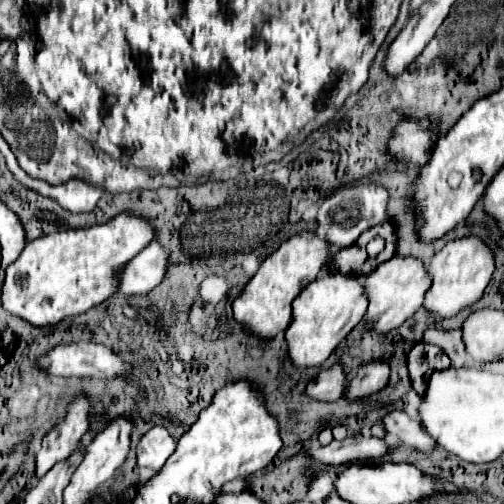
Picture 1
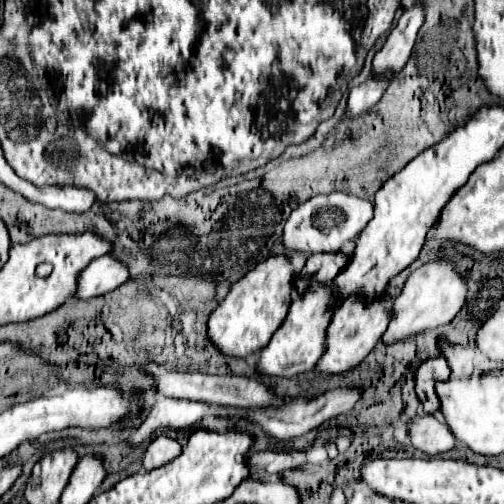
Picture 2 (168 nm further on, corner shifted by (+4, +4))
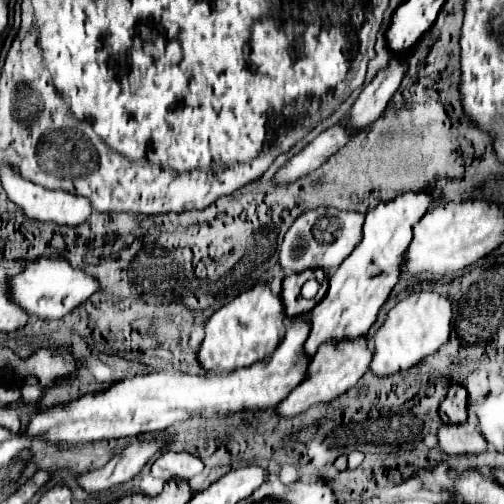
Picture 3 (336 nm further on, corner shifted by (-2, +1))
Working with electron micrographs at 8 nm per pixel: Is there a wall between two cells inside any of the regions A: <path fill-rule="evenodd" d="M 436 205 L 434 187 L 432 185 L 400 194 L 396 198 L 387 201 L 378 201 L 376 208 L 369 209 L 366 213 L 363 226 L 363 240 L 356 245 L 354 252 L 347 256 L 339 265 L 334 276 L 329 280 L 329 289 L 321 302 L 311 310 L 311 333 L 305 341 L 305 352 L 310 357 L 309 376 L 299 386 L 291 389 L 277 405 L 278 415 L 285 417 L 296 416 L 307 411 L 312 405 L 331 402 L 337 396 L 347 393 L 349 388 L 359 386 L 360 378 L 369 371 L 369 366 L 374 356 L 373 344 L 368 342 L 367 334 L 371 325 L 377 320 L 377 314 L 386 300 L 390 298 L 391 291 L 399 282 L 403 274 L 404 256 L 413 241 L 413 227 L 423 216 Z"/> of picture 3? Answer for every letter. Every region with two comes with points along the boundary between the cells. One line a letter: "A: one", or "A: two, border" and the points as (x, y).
A: two, border (365, 335), (345, 339), (327, 339), (318, 346), (310, 357)

